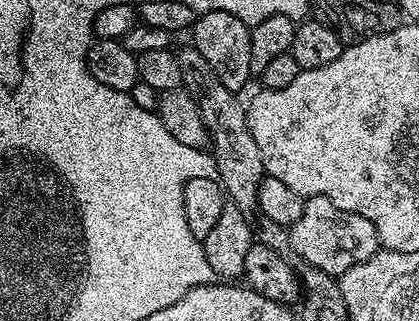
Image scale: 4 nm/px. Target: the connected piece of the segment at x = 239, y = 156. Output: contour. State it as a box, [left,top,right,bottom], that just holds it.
[176,47,264,215]

